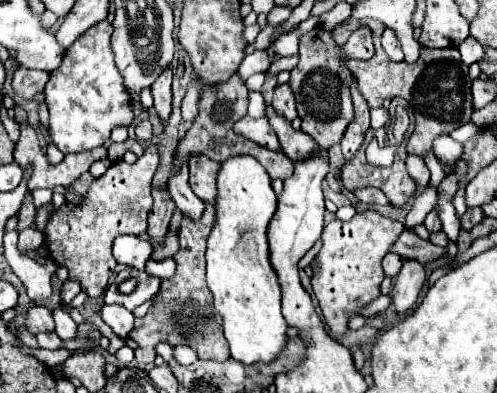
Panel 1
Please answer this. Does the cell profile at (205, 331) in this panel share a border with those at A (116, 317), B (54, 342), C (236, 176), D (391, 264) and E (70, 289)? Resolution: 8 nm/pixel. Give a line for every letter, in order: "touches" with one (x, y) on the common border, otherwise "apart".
A: touches (132, 328)
B: apart
C: touches (207, 285)
D: apart
E: apart

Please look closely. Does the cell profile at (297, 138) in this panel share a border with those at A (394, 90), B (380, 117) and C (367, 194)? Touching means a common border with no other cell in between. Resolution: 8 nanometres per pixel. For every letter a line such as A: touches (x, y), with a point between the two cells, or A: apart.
A: apart
B: apart
C: apart

